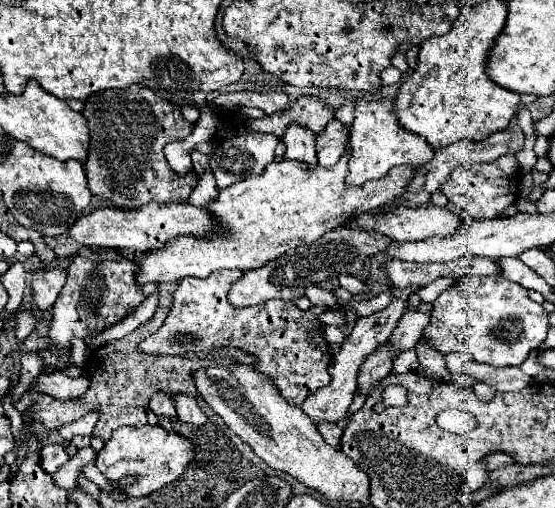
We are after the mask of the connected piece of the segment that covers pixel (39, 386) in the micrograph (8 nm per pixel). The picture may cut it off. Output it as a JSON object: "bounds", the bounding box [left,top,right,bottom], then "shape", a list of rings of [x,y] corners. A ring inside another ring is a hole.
{"bounds":[31,371,87,399],"shape":[[[63,371],[59,373],[51,373],[51,375],[39,375],[33,383],[31,389],[37,393],[49,393],[55,395],[57,399],[71,399],[71,397],[79,397],[87,391],[87,377],[81,375],[77,379],[67,377]]]}

